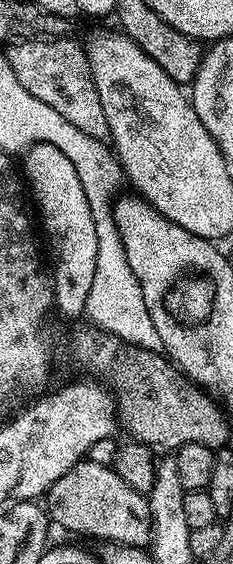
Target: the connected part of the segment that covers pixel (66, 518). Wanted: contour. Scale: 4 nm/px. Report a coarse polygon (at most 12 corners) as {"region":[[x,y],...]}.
{"region":[[87,458],[46,493],[51,523],[99,542],[152,542],[145,493]]}

